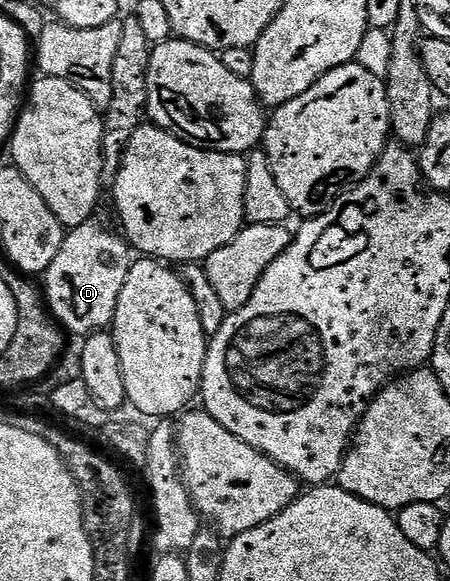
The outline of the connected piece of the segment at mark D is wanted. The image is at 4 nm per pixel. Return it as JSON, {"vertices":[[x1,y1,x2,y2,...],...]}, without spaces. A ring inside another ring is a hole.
{"vertices":[[97,223,68,229,63,246,59,246,59,254,55,254,55,262,51,262,49,269,43,273,43,295,50,313,66,333,77,338,112,325,119,294,131,267,131,248,124,235,108,232]]}

